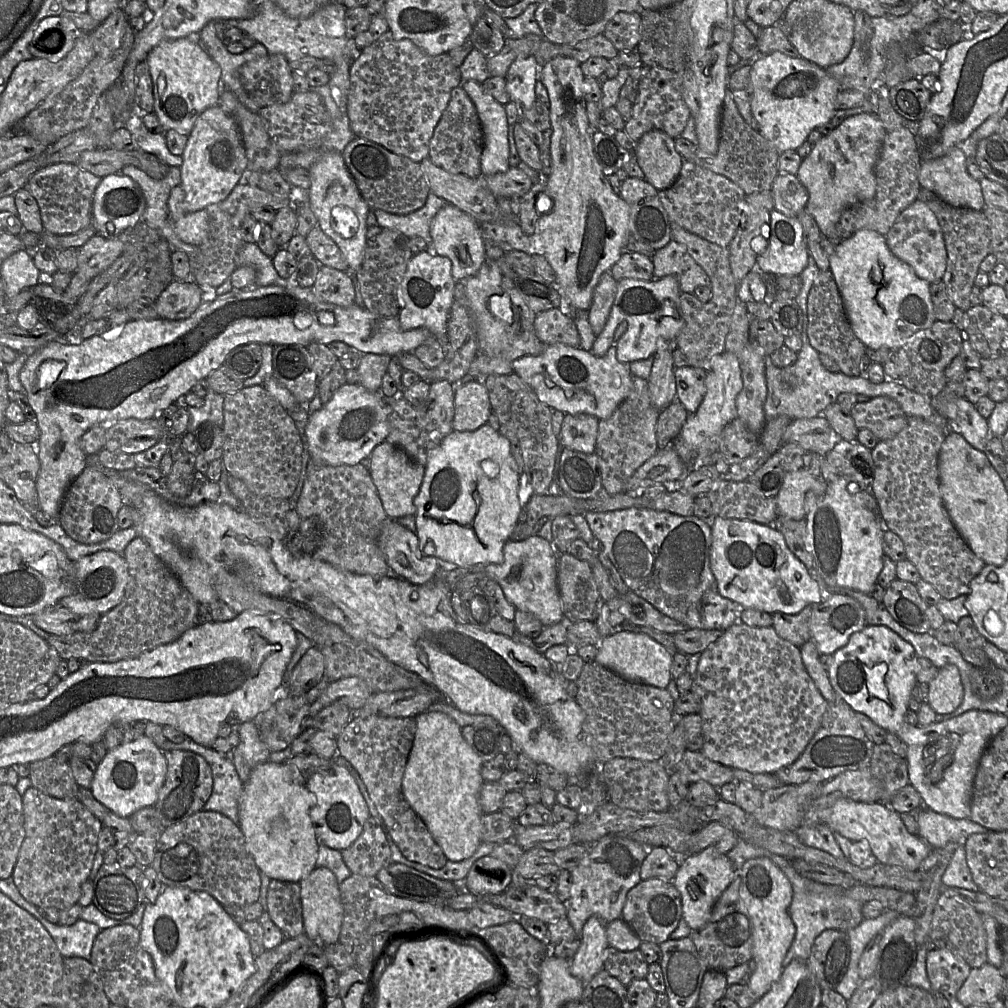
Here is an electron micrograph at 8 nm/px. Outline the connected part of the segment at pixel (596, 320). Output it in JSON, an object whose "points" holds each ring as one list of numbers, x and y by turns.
{"points":[[609,271,604,272,597,283,588,309,588,320,595,336,604,329,608,320,617,288,617,280]]}

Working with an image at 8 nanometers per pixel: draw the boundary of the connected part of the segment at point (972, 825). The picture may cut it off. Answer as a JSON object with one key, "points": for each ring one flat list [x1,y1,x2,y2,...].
{"points":[[925,806,918,810,917,822,918,836,934,849,941,849,949,842,964,846,971,834,989,831,970,818,956,819]]}

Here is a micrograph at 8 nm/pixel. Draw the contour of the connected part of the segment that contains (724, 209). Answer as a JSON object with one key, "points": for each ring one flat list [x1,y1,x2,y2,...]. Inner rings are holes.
{"points":[[684,160,676,181,669,188,658,191,658,196,670,223,721,247,728,247,740,224,746,194,727,177]]}

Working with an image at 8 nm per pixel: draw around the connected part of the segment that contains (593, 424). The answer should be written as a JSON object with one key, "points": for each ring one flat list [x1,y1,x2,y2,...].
{"points":[[565,414,559,441,563,447,586,454,595,453,599,419,590,414]]}

